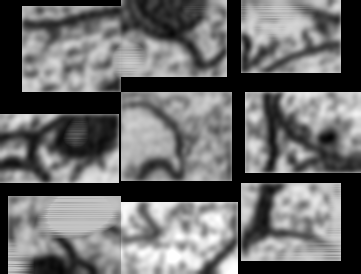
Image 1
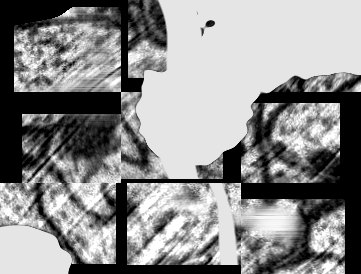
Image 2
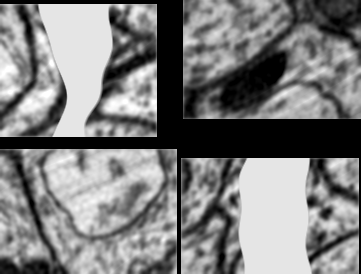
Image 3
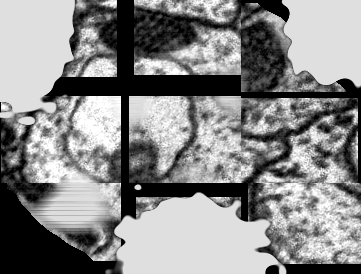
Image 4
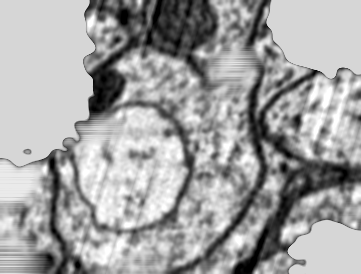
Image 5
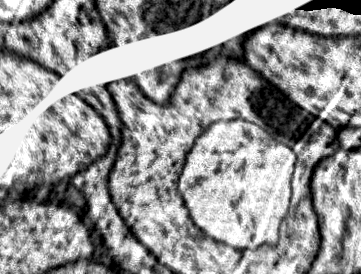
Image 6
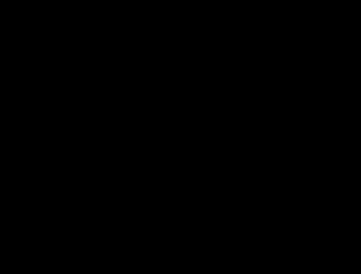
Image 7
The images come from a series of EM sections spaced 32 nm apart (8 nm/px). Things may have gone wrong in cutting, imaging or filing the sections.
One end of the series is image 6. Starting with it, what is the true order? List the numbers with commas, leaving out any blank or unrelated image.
6, 5, 3, 4, 1, 2

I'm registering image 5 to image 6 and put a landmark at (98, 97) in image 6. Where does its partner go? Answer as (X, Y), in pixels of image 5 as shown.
(269, 86)

